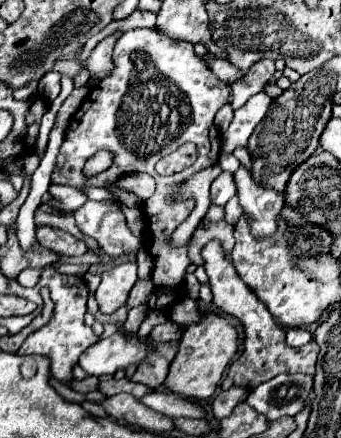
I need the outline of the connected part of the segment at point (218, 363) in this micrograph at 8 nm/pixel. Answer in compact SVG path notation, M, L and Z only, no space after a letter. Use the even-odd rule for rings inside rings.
M206 313L202 323L198 323L198 327L184 329L178 353L176 353L176 357L170 365L170 371L164 379L164 387L172 393L178 393L184 399L192 397L198 401L206 401L216 391L216 387L224 375L224 369L228 367L230 359L238 351L236 339L238 339L238 335L236 335L234 327L228 325L228 321L224 317Z

